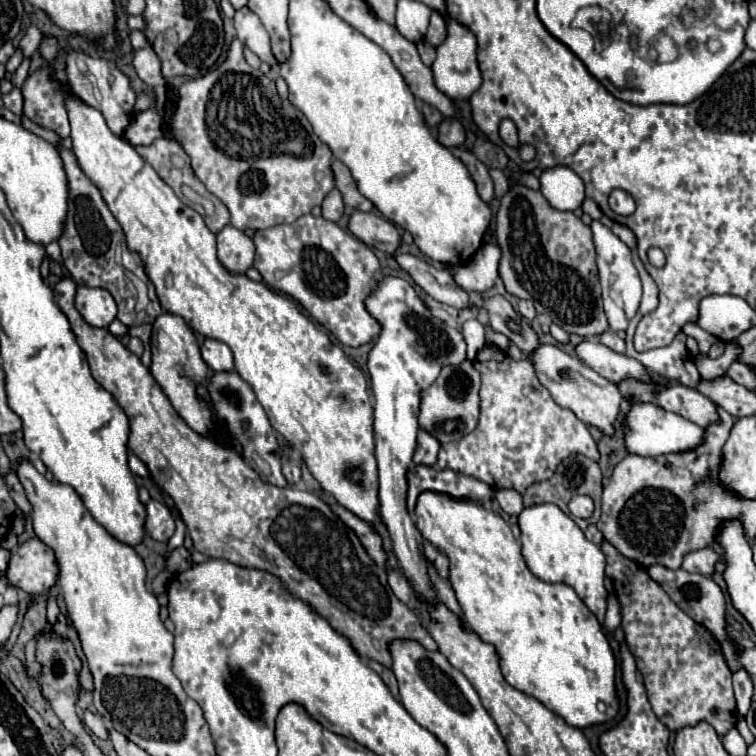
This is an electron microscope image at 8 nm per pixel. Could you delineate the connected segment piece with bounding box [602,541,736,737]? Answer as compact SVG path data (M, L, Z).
M608 541L602 543L602 551L608 561L606 575L612 577L618 601L622 605L622 627L626 631L626 643L632 655L636 657L638 671L644 677L644 685L646 685L646 693L648 693L652 711L670 731L678 731L686 725L696 725L698 721L708 721L716 729L716 733L722 737L730 727L736 725L736 711L734 711L736 701L732 693L732 673L726 665L720 643L700 623L692 621L692 617L688 617L668 597L668 593L664 593L664 589L648 577L642 565L622 557Z

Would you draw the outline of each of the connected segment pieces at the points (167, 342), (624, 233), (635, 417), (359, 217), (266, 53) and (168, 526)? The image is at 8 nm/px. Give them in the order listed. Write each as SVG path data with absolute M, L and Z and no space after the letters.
M162 313L156 317L152 325L150 335L150 351L152 351L152 365L150 373L156 379L156 383L162 387L166 397L170 399L172 407L178 411L178 415L196 431L202 435L212 437L212 421L210 421L210 409L204 401L200 401L194 393L194 387L198 381L204 381L208 375L208 365L200 357L200 349L196 347L196 337L188 323L180 315Z
M614 223L614 225L612 225L612 233L616 233L616 237L620 237L630 249L636 247L636 237L634 237L634 233L632 233L628 227L624 227L624 225L620 225L620 223Z
M632 403L630 413L626 415L626 445L630 453L644 457L658 457L666 453L684 453L688 449L696 449L704 441L704 427L676 415L664 411L652 403Z
M354 211L348 219L348 229L368 247L374 247L390 255L400 245L400 233L396 225L392 225L388 219L384 219L378 213Z
M248 7L238 9L234 15L234 27L236 27L236 35L242 41L242 45L246 45L250 51L254 51L270 67L278 65L278 61L272 53L272 47L270 47L268 31L264 29L264 25L256 13L252 13Z
M152 499L146 505L144 529L156 541L168 541L174 535L174 517L164 503Z

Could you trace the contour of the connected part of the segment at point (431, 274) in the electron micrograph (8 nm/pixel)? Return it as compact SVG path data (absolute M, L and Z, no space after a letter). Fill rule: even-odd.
M396 253L394 259L414 279L414 283L418 287L422 287L436 301L458 307L458 309L472 305L470 295L454 283L454 279L448 271L436 269L434 265L422 261L414 255L406 255L406 253Z

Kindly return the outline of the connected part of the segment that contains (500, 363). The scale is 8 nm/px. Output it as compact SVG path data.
M486 345L478 351L474 367L482 375L480 387L480 423L456 443L444 443L438 453L438 469L452 469L480 479L492 489L514 489L524 493L528 485L546 481L556 473L558 463L572 453L582 453L598 461L596 441L588 427L570 411L552 401L552 395L540 385L532 361L512 359L504 351Z

